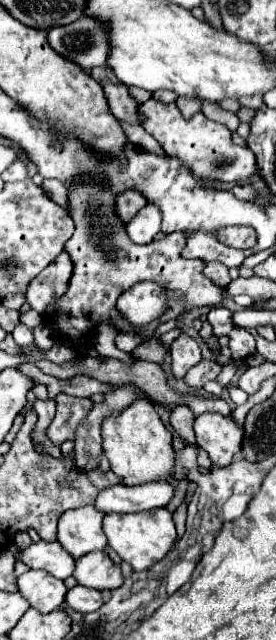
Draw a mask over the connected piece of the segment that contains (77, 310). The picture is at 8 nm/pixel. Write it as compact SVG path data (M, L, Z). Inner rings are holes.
M96 174L74 178L68 188L68 212L74 220L76 230L64 244L64 250L70 254L74 270L66 294L54 302L46 324L52 328L52 336L56 342L62 340L72 344L78 354L82 354L82 346L94 342L98 324L110 322L116 328L126 326L126 320L118 320L114 300L118 300L118 296L136 282L158 282L164 284L170 292L166 312L154 324L142 330L134 330L134 336L148 336L159 324L177 318L190 308L222 304L222 288L204 276L204 262L200 259L180 258L186 236L182 236L182 232L174 232L164 234L164 238L152 240L142 246L134 244L126 232L126 224L120 220L118 212L114 212L116 198L118 196Z

